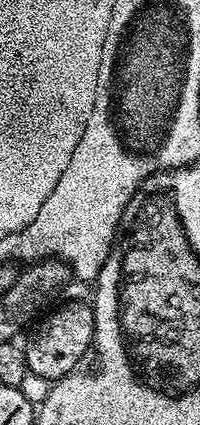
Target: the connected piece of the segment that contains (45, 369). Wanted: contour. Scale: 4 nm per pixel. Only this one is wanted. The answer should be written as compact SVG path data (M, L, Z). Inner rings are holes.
M69 302L59 310L50 312L38 321L39 326L23 346L28 373L32 377L35 375L47 380L46 382L62 380L74 373L89 346L92 347L95 337L95 312L90 303Z

